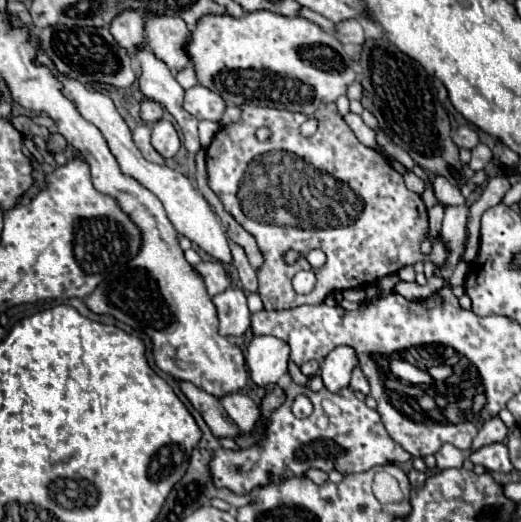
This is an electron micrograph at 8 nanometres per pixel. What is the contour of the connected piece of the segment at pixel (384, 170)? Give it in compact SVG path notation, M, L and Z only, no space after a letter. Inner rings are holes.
M334 102L324 106L324 120L320 120L312 138L304 138L300 134L300 124L308 120L306 114L250 104L242 104L240 110L240 120L224 126L206 150L208 184L220 196L224 208L236 218L236 222L256 238L258 248L264 254L264 266L256 272L260 284L258 294L266 310L320 304L330 292L356 286L366 288L374 280L398 272L406 264L416 264L418 260L434 260L436 266L444 264L446 252L442 250L444 246L440 238L434 240L434 252L430 256L422 256L420 252L420 242L428 234L428 214L422 198L406 188L402 174L398 174L380 152L362 146L362 142L354 138L354 132L346 126ZM262 126L270 128L270 138L266 142L256 138L256 130ZM290 248L300 254L320 248L328 260L316 270L304 258L300 258L294 266L288 266L282 260L282 254ZM298 270L312 270L316 274L318 282L310 294L302 296L294 292L292 276Z

